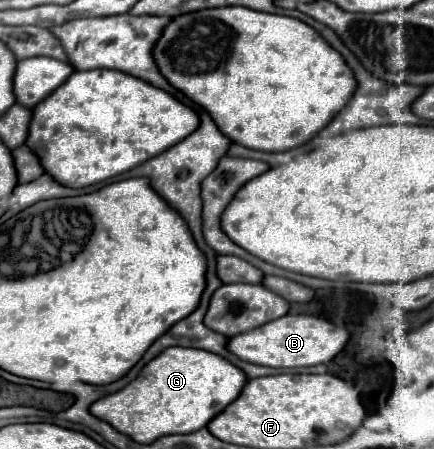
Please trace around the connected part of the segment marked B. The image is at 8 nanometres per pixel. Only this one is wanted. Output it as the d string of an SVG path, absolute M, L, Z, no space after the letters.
M285 314L267 322L255 330L229 338L227 350L245 362L271 366L271 368L305 368L317 364L329 364L347 344L349 332L343 326L335 326L323 316L311 314Z

